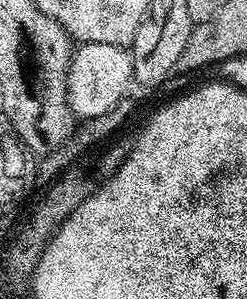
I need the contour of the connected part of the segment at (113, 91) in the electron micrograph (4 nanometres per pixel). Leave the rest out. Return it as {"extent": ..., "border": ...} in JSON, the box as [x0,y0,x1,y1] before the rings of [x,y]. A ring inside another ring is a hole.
{"extent":[66,44,134,121],"border":[[[78,44],[66,72],[66,104],[83,121],[112,110],[130,92],[134,78],[132,58],[126,48],[111,44]]]}

